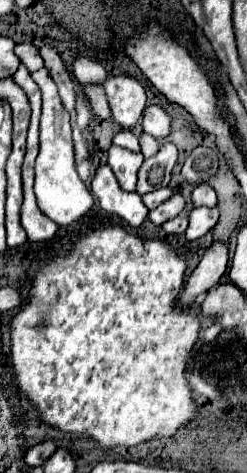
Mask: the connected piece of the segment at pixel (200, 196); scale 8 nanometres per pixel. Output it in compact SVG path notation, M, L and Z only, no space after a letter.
M207 182L195 186L195 190L191 192L191 200L195 206L209 206L209 208L217 206L217 194Z

